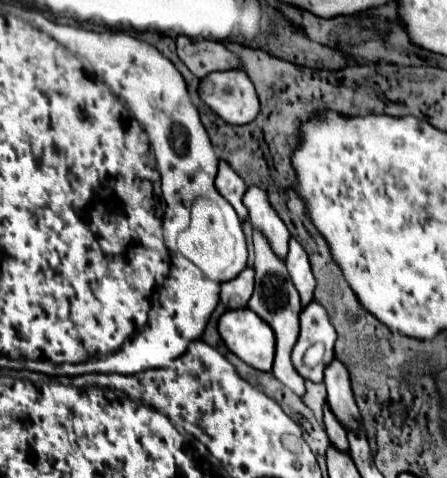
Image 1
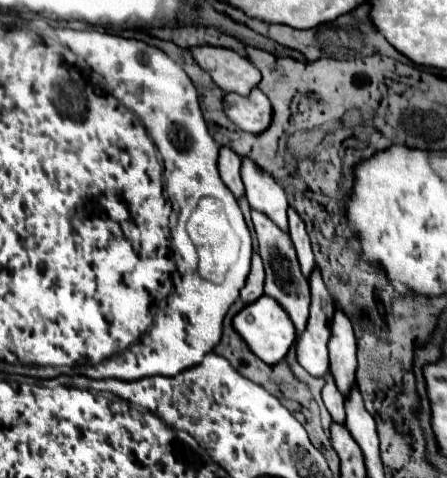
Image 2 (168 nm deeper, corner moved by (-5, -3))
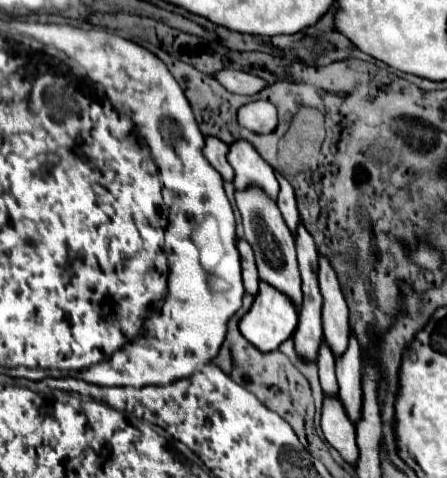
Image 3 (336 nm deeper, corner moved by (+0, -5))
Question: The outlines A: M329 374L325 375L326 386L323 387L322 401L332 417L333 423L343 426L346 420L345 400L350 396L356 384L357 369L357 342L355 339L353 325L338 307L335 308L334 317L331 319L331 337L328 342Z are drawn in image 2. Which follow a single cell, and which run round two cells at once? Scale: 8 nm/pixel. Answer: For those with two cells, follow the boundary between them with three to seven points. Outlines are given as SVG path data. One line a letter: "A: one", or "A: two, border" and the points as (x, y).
A: two, border (329, 373), (336, 387), (344, 400)

